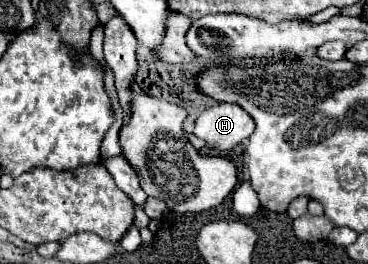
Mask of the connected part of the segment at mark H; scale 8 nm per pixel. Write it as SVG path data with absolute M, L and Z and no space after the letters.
M214 104L206 108L196 124L194 134L208 146L230 150L254 132L252 116L238 104Z

